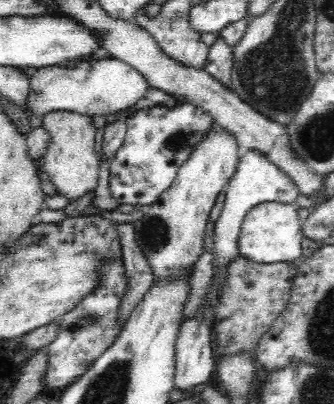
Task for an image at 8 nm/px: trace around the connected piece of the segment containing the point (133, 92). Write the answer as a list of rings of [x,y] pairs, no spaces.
[[[114,58],[78,61],[73,68],[44,66],[36,68],[29,78],[29,109],[37,117],[50,112],[72,112],[82,115],[107,115],[132,108],[142,99],[150,85],[140,72]]]

